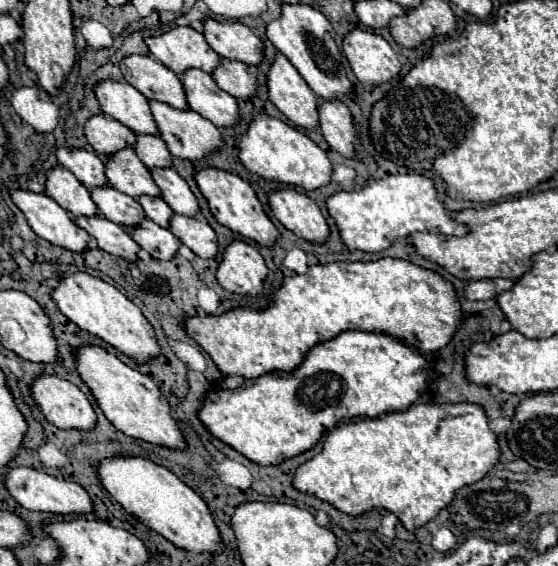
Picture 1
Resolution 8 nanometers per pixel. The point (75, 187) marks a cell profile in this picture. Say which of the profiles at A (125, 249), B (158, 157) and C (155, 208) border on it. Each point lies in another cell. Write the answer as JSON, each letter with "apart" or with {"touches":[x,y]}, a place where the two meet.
{"A":{"touches":[87,216]},"B":"apart","C":"apart"}

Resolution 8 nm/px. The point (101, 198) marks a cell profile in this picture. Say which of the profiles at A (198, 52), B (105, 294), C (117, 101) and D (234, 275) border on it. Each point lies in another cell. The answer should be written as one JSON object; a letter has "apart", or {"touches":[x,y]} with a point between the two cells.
{"A":"apart","B":"apart","C":"apart","D":"apart"}

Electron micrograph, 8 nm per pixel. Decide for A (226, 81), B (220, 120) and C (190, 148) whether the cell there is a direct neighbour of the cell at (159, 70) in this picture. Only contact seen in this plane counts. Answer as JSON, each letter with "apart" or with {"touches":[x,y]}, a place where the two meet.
{"A":"apart","B":{"touches":[184,92]},"C":{"touches":[169,105]}}

